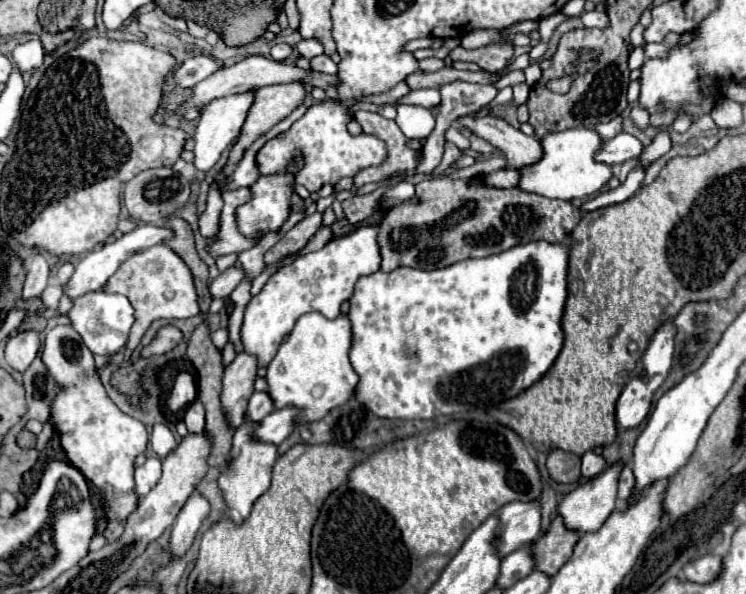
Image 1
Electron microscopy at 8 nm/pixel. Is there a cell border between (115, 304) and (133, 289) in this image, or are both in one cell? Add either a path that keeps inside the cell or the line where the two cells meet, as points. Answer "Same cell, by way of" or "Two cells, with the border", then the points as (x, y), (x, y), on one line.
Two cells, with the border (105, 289), (107, 292), (126, 296), (134, 308), (135, 323), (131, 328), (130, 338), (123, 351)

